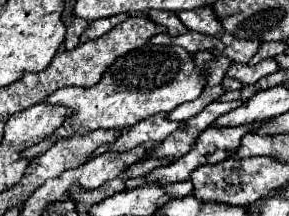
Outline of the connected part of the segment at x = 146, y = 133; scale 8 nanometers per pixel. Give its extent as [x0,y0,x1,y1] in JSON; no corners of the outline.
[95,115,183,155]

